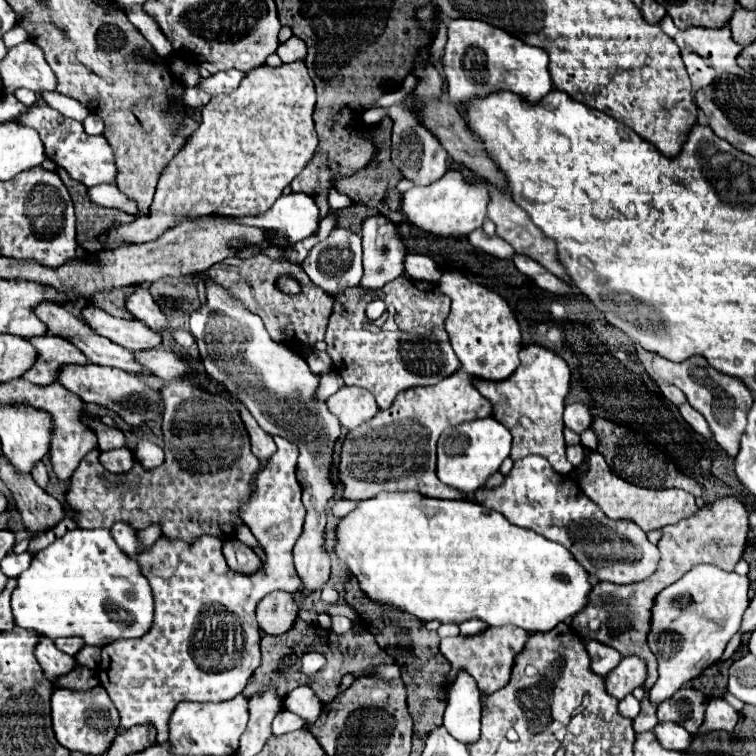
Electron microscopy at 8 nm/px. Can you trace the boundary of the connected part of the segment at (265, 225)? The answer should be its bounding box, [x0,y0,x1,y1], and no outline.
[238,194,318,244]

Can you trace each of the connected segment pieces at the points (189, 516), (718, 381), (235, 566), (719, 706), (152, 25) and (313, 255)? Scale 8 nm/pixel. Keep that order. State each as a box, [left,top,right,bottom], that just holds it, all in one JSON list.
[[66,380,260,542],[654,356,754,458],[222,538,260,572],[694,698,738,736],[126,4,172,56],[302,228,362,296]]

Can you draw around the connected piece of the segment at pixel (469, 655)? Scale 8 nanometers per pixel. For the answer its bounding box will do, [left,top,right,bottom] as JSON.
[440,626,528,700]

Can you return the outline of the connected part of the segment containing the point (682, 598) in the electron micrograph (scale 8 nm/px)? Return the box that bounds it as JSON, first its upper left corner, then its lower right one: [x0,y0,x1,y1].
[648,564,748,704]

